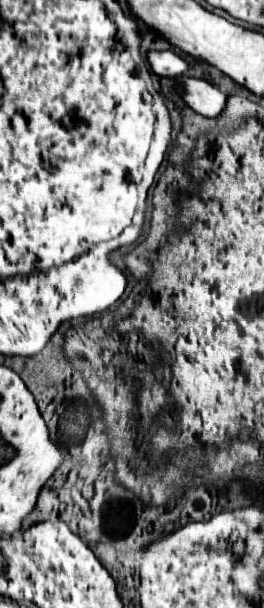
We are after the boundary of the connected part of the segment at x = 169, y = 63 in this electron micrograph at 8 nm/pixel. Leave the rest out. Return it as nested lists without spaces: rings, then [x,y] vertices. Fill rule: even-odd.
[[[150,51],[148,63],[160,77],[180,77],[188,71],[188,61],[174,51]]]

